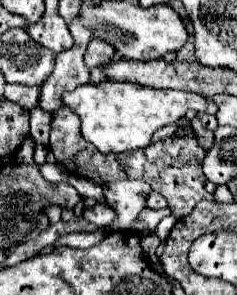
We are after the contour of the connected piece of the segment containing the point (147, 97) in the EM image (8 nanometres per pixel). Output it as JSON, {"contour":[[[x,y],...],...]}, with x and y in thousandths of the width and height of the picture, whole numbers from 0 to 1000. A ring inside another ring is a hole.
{"contour":[[[460,271],[418,285],[359,285],[342,298],[316,298],[308,312],[266,312],[257,346],[333,393],[342,461],[435,522],[511,522],[544,508],[620,502],[637,488],[637,461],[671,434],[747,414],[797,373],[873,386],[916,380],[916,359],[890,339],[831,325],[814,312],[646,305],[553,278],[460,278]]]}

